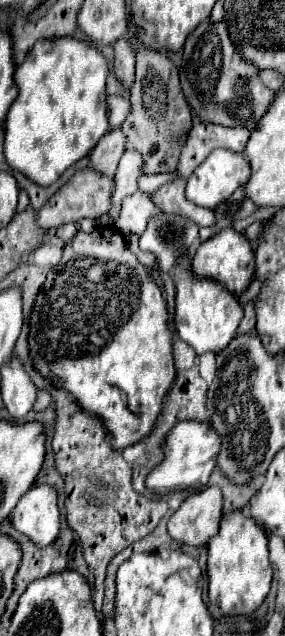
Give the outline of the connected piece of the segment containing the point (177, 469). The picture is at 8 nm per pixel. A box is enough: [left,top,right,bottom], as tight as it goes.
[146,420,222,496]

